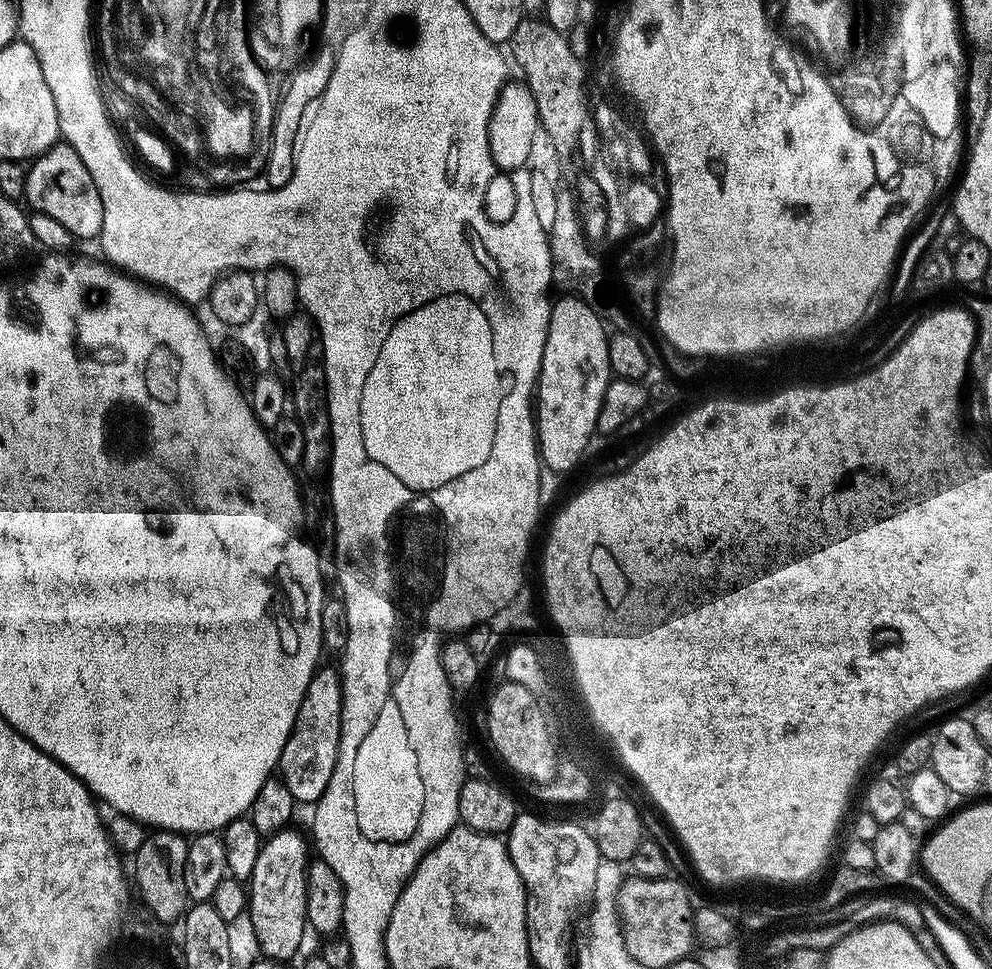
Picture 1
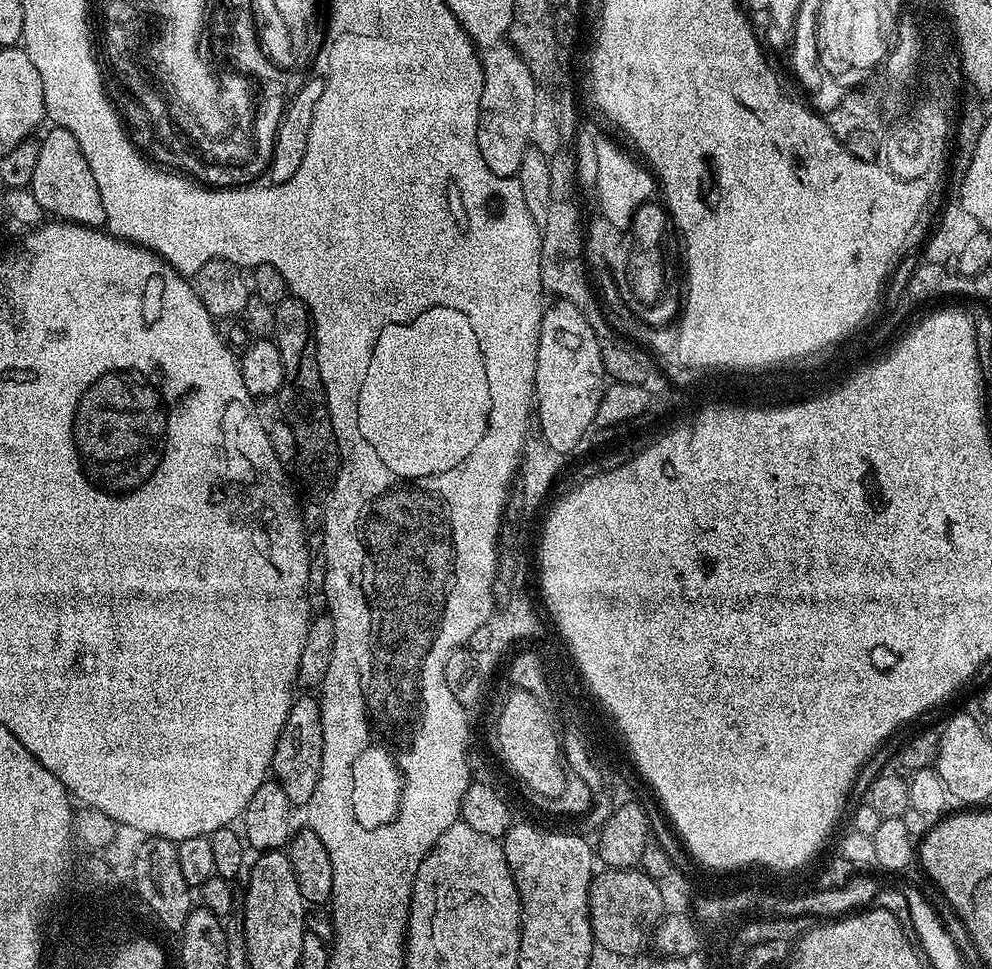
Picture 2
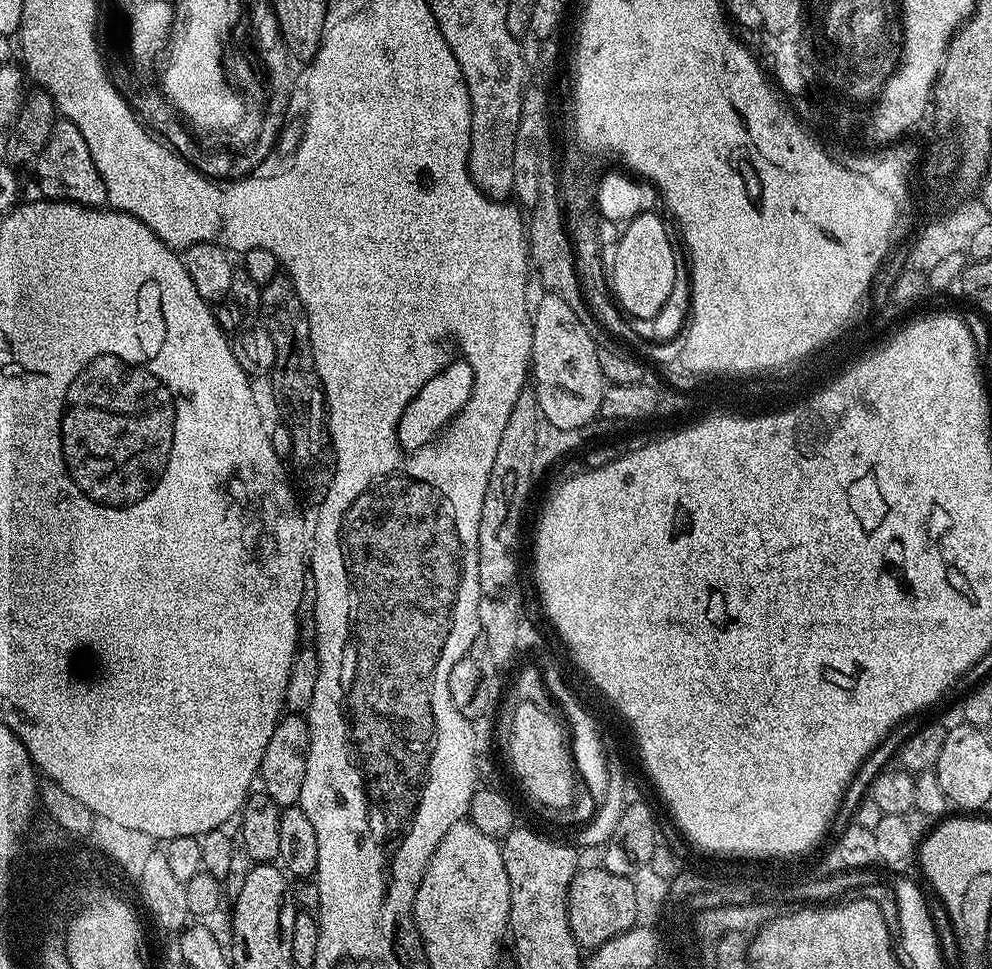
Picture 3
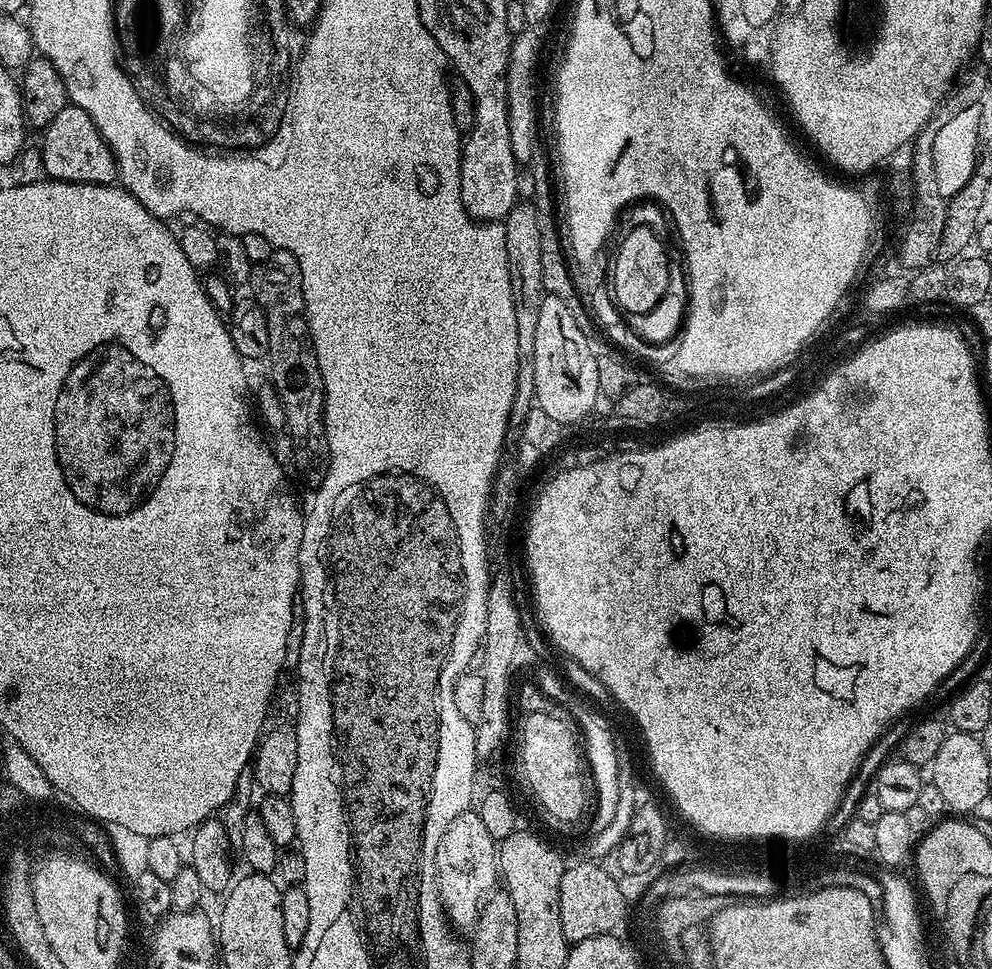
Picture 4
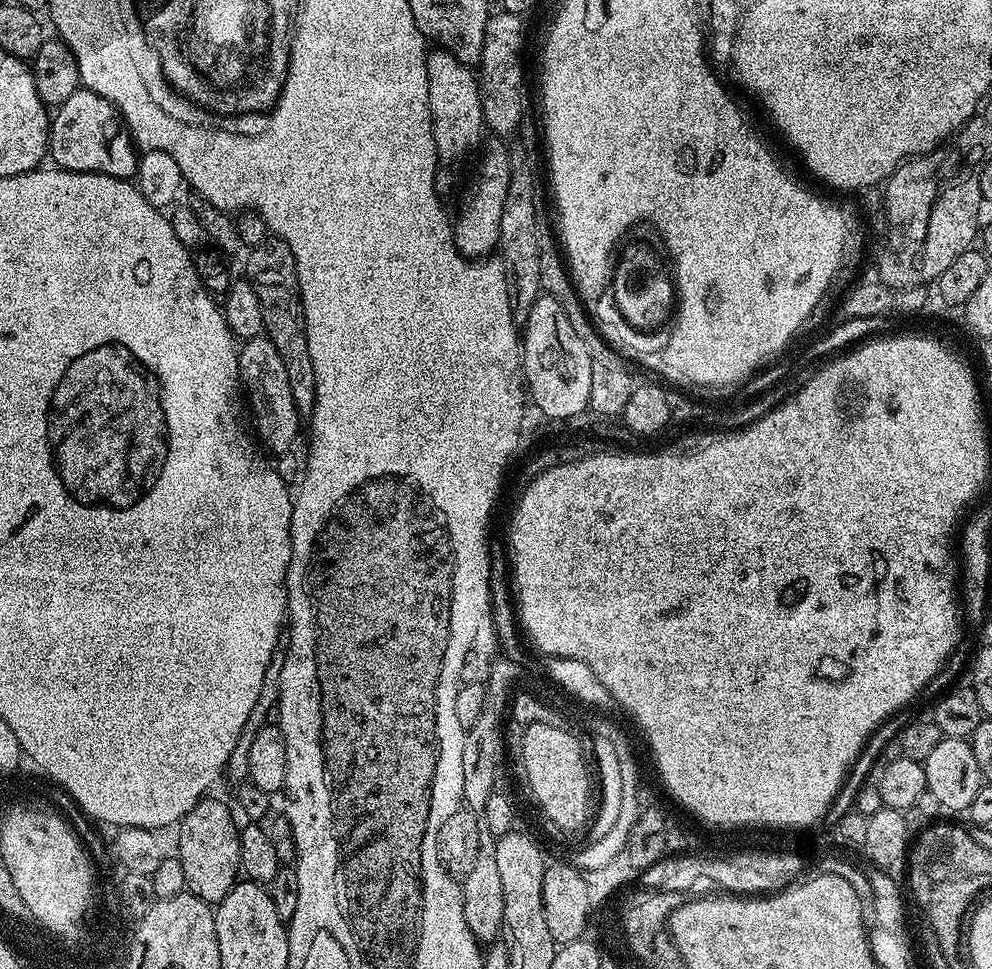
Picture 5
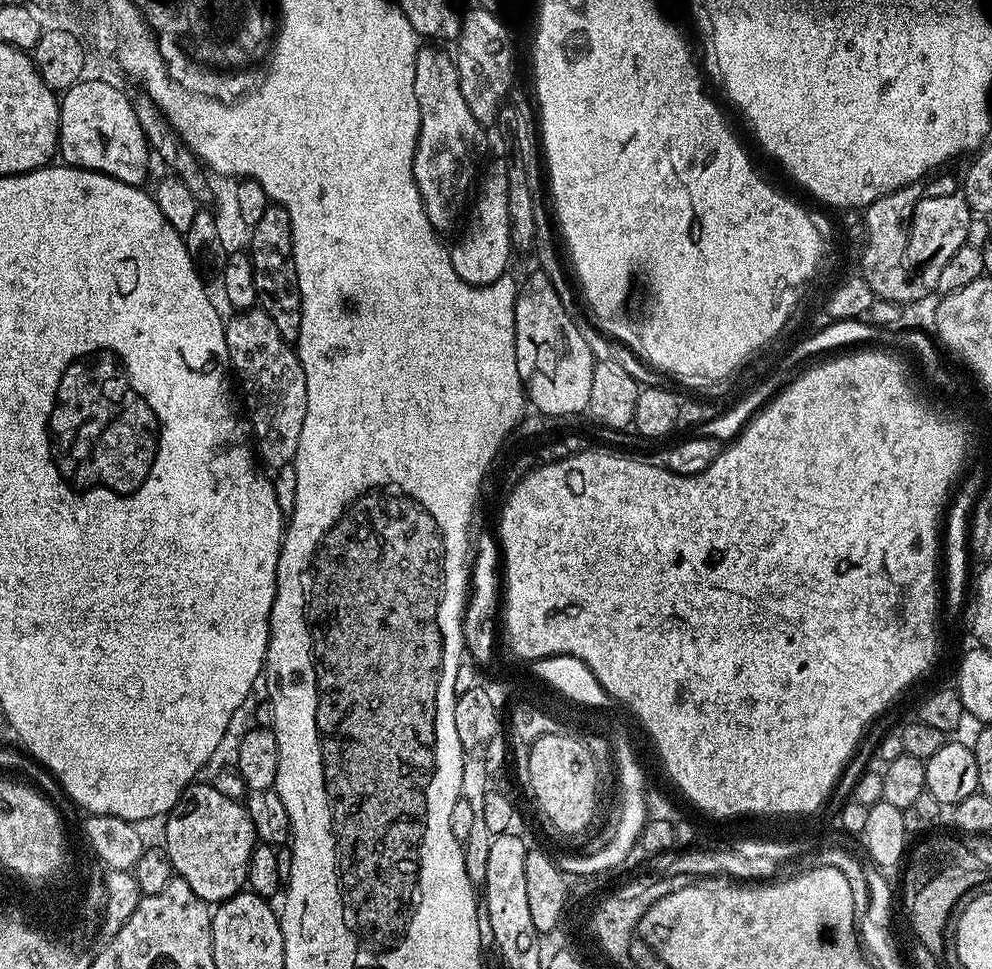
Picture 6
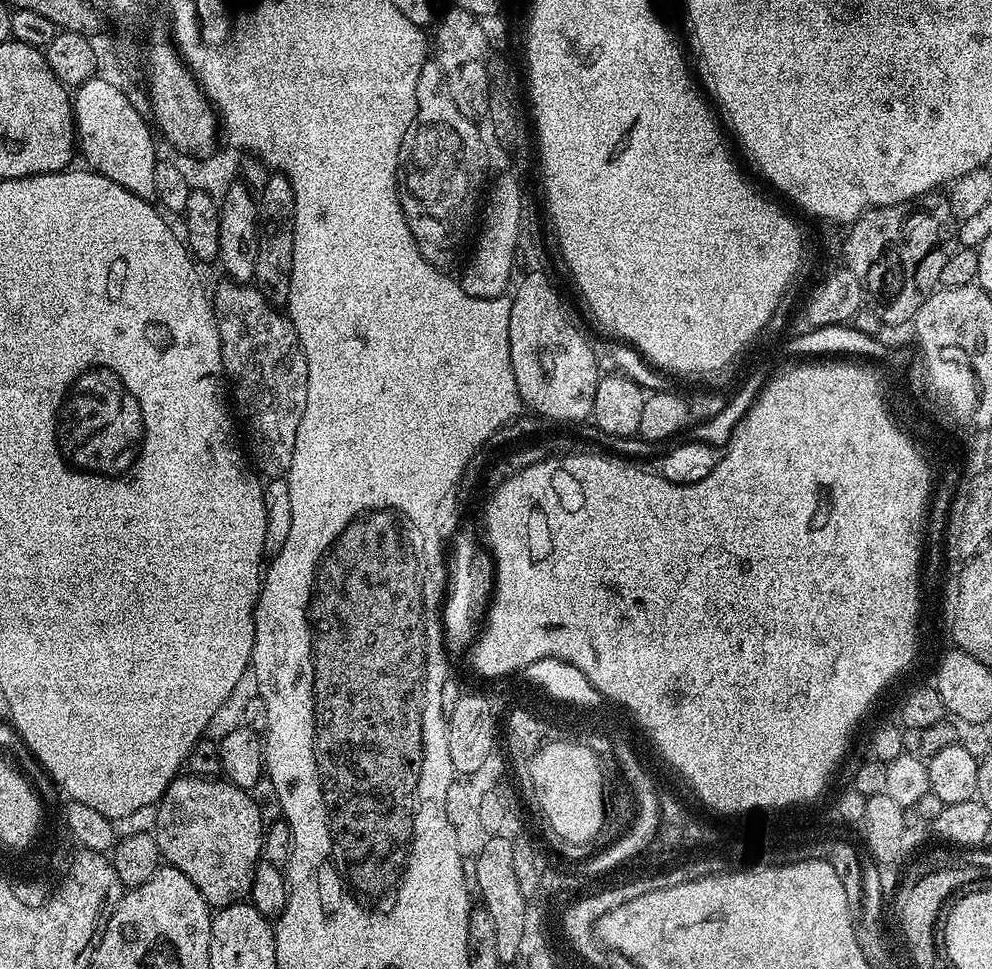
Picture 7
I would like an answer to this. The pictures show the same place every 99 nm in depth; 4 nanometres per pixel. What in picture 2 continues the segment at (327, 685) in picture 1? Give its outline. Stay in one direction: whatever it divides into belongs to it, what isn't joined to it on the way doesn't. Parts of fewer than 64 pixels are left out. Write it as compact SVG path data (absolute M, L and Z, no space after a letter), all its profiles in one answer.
M300 694L286 714L286 726L282 726L282 734L278 734L278 746L274 746L271 775L276 783L286 790L286 798L290 798L293 806L304 806L314 794L314 786L318 786L318 774L322 764L322 714L320 701L315 695Z

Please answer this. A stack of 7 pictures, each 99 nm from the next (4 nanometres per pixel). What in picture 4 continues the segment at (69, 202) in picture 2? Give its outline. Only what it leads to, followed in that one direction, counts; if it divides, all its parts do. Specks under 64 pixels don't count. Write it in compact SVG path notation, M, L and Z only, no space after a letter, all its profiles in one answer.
M71 102L65 106L54 122L43 129L44 149L40 160L44 163L43 175L50 180L65 180L75 184L116 184L116 159L102 134L94 126L90 114Z

